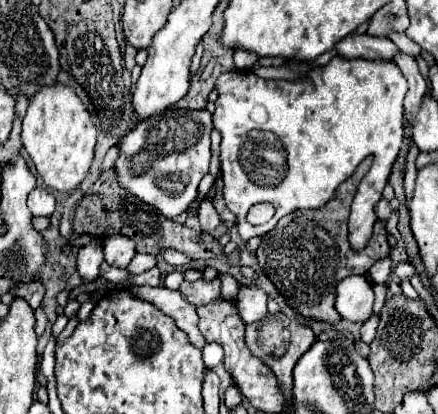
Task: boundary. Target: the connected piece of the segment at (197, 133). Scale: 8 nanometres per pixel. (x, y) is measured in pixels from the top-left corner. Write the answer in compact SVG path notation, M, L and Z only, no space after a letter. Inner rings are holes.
M168 108L168 112L152 116L152 120L144 120L144 124L136 124L136 128L118 142L122 154L114 168L120 176L120 184L168 218L186 212L198 196L200 180L208 174L212 158L210 132L212 114L208 110Z

